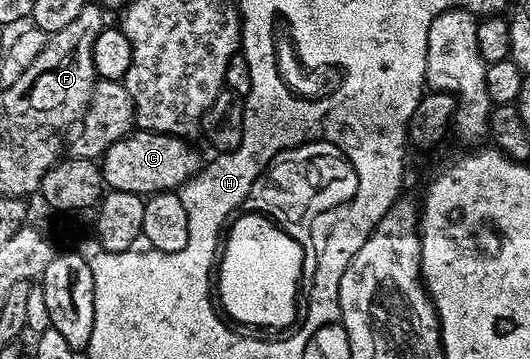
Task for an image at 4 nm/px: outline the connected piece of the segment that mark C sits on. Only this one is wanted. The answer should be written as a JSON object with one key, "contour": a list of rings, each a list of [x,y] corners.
{"contour":[[[145,130],[131,131],[130,135],[120,138],[100,158],[102,179],[107,189],[116,192],[137,192],[153,194],[181,189],[186,181],[197,174],[200,161],[198,152],[189,139],[169,136],[163,132]]]}

